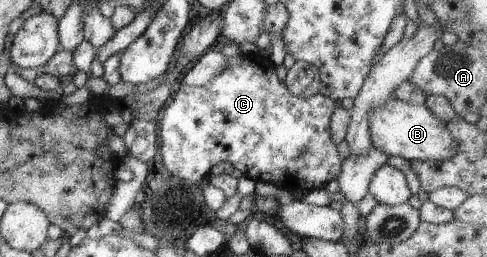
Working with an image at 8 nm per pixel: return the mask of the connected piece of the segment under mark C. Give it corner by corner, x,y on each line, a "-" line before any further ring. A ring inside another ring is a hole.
259,53
240,54
234,56
234,58
230,58
230,66
228,66
226,70
222,70
218,76
214,76
208,84
204,84
204,86
200,87
190,85
180,86
178,92
176,92
176,96
174,96
174,98
172,97
172,102
166,110
164,110
162,120
158,120
160,123
157,124
157,128
160,128
160,132
158,132
158,134
160,134
159,153
160,156
162,156
164,168
166,168
173,176
176,176
181,180
196,184
202,180
202,178
210,176
211,169
219,162
230,162
234,169
239,170
242,172
243,176
248,177
255,182
268,182
277,187
281,187
282,189
286,189
291,193
297,192
302,194
306,194
315,189
324,188
331,180
336,180
340,187
340,193
344,195
346,201
351,202
355,206
360,203
364,199
364,196
369,194
368,188
370,188
370,182
372,182
374,174
376,174
382,166
388,165
388,154
372,146
372,148
370,148
368,152
364,152
362,156
352,156
352,154
350,154
350,156
344,160
337,150
337,143
334,142
332,136
330,136
331,118
337,110
336,101
326,98
326,96
319,93
308,99
293,96
283,82
284,78
286,78
286,72
288,72
288,70
284,65
274,67
268,57
266,58
266,56
262,56

